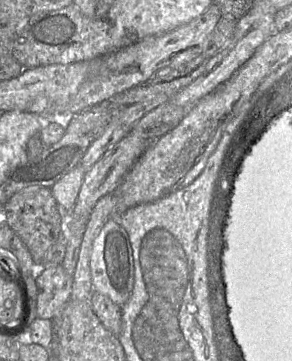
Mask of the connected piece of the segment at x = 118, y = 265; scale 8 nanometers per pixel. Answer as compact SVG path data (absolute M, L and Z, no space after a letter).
M110 218L92 243L90 270L93 291L122 307L129 300L134 287L134 261L132 248L126 229L118 221Z

